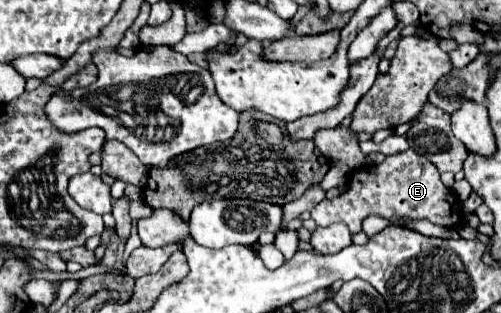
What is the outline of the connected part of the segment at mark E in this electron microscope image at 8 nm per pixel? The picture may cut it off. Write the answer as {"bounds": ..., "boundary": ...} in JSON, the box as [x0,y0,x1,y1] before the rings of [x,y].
{"bounds":[311,148,461,234],"boundary":[[[411,148],[401,154],[387,156],[385,162],[375,168],[353,170],[343,194],[339,194],[333,200],[325,198],[311,210],[311,218],[319,226],[331,226],[343,222],[347,224],[351,234],[361,232],[361,222],[371,214],[379,214],[381,218],[387,218],[395,226],[403,226],[407,220],[429,220],[437,226],[455,228],[461,222],[459,202],[453,190],[449,192],[449,188],[441,182],[439,170],[433,166],[433,162],[429,162],[425,156],[417,154]]]}

